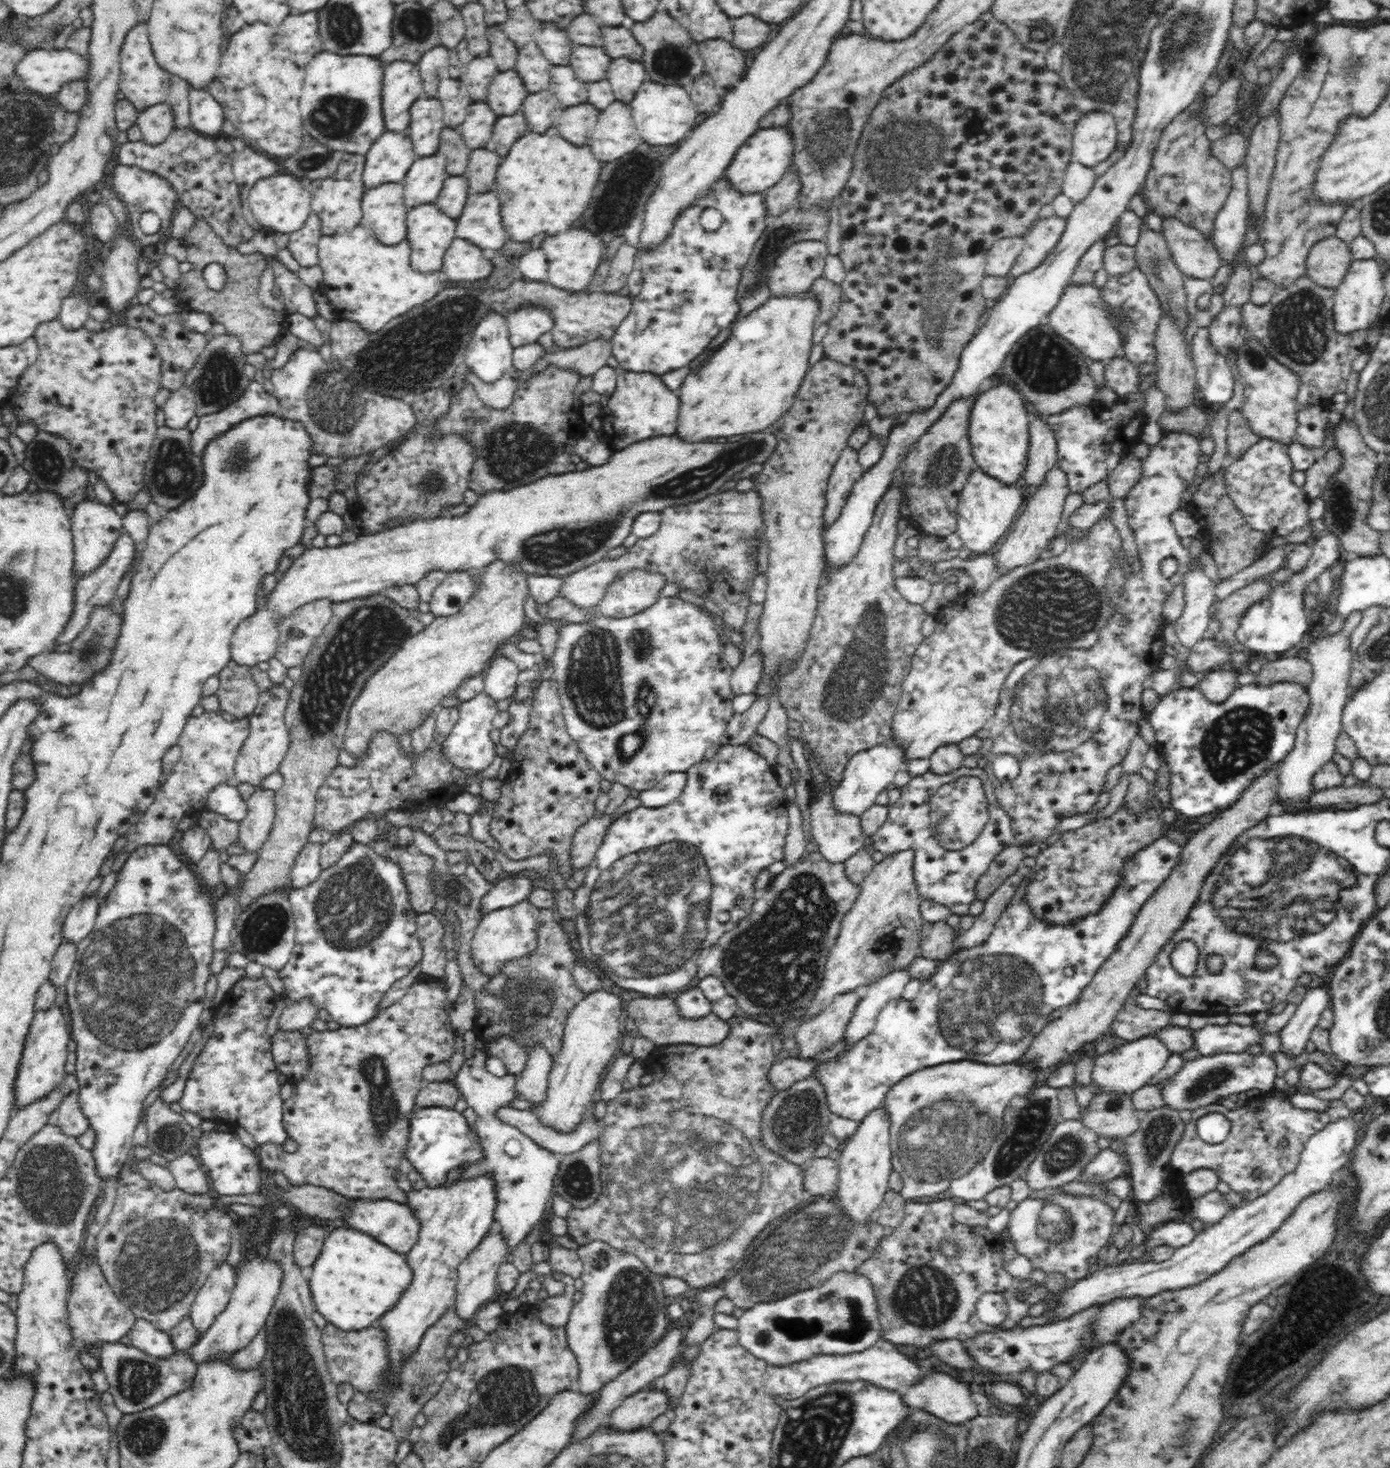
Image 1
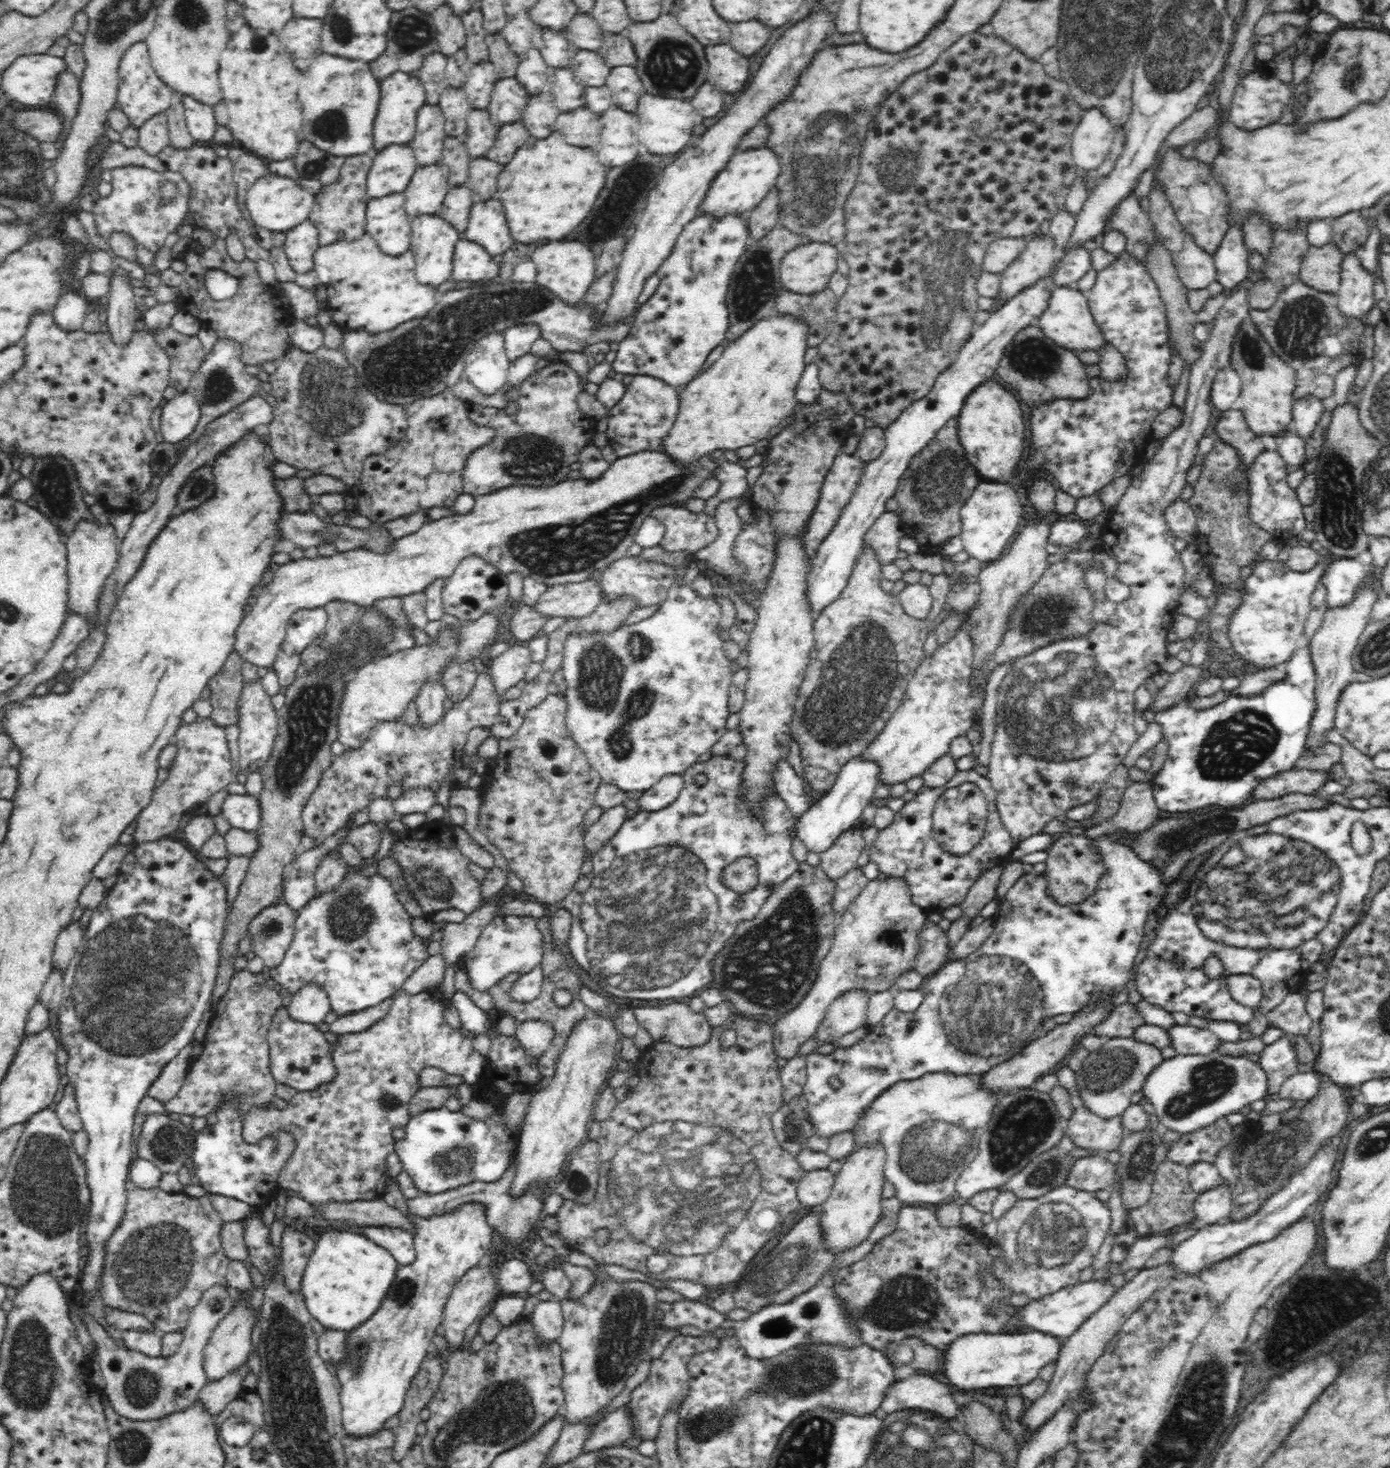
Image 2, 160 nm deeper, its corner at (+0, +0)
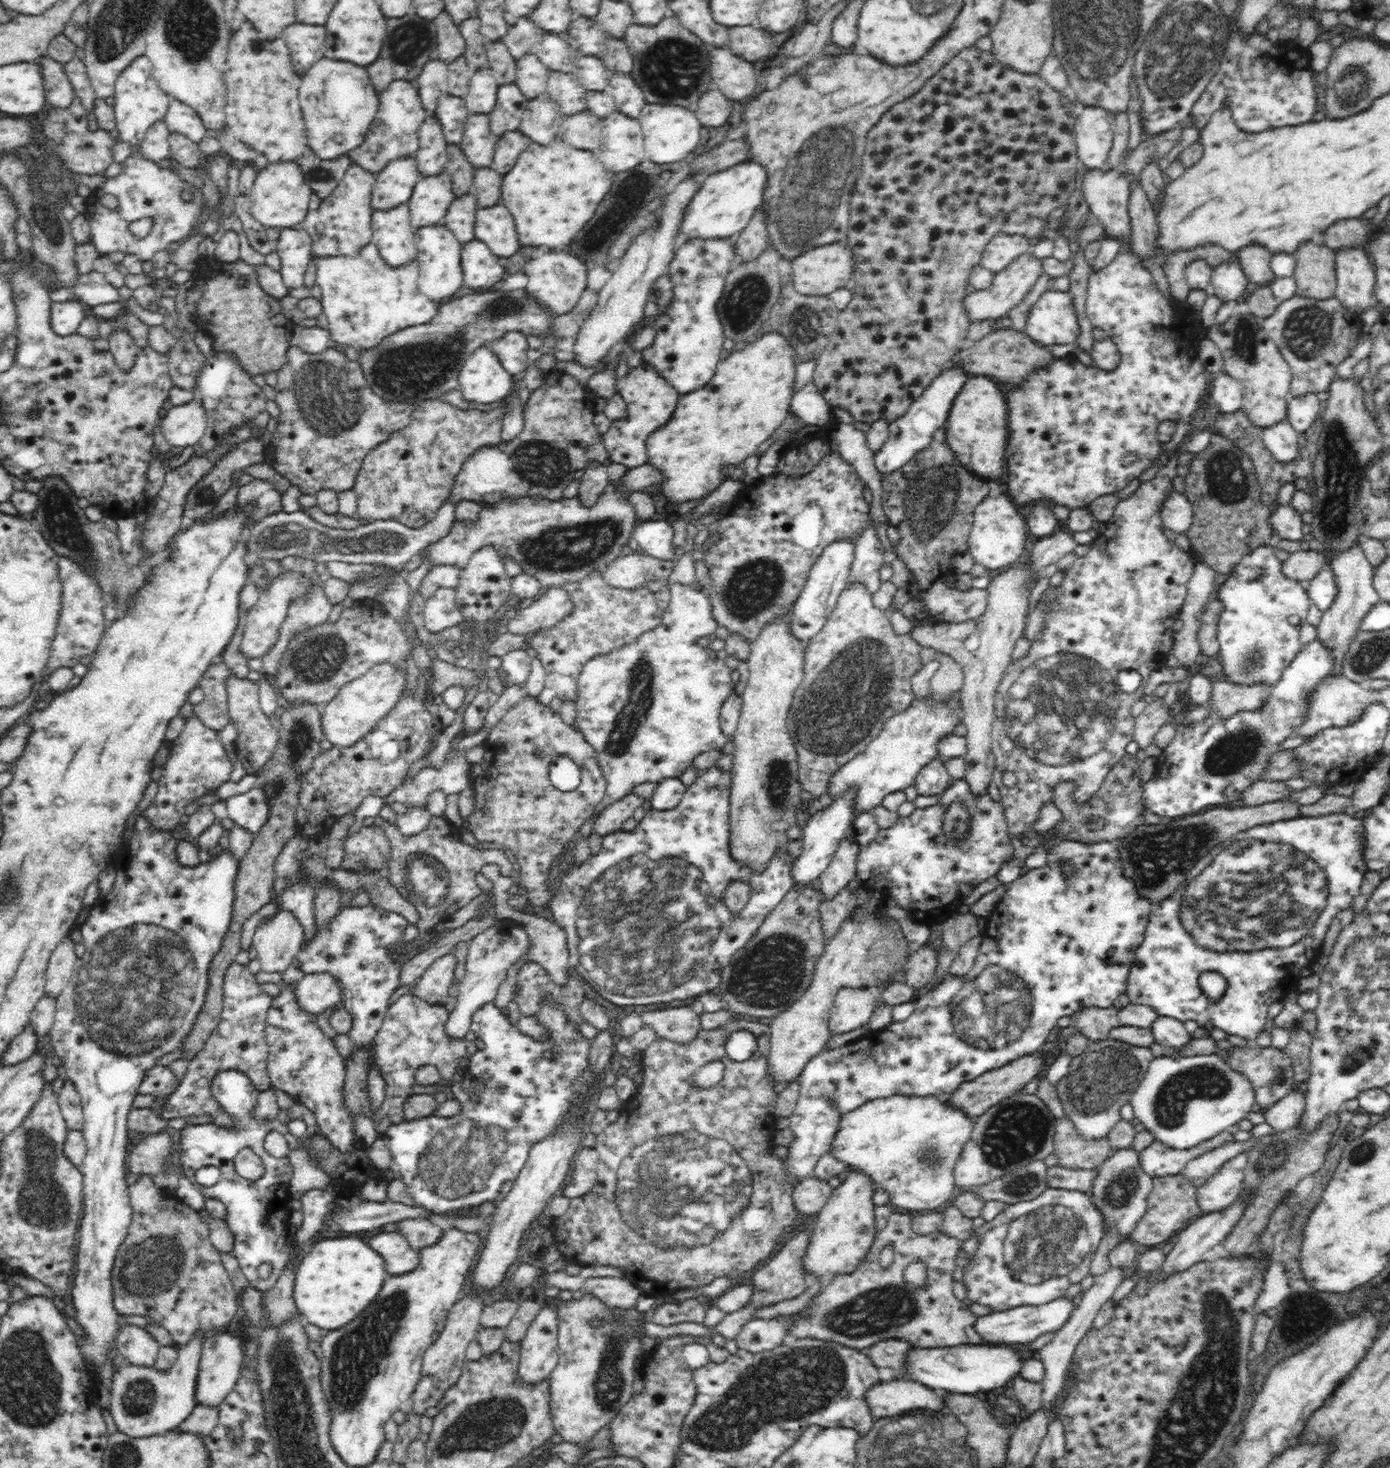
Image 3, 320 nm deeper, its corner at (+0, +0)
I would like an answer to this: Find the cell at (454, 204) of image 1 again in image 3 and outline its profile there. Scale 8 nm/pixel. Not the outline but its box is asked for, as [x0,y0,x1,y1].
[442,193,477,244]

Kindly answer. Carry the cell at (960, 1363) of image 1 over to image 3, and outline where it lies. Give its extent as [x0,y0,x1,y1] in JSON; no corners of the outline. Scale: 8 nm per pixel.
[866,1339,913,1374]

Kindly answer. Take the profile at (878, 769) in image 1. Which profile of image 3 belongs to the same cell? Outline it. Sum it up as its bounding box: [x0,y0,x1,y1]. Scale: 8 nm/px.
[793,795,854,889]

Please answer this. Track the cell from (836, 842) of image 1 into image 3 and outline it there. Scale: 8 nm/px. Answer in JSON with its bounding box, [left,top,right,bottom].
[818,837,860,902]

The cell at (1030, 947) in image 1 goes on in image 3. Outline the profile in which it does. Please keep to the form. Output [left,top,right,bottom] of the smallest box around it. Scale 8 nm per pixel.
[784,841,1153,1186]

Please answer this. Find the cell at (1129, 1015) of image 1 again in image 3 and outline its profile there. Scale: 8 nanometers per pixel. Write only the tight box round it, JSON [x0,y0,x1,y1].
[1070,1006,1121,1042]

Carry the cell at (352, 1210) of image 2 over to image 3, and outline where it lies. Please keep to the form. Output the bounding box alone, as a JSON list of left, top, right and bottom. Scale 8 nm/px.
[398,1219,443,1251]

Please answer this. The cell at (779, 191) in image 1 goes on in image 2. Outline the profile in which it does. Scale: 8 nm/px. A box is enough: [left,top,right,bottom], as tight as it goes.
[749,187,781,240]

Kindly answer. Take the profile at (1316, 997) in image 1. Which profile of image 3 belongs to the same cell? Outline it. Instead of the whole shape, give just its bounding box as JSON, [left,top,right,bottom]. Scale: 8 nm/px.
[1222,1043,1298,1113]

